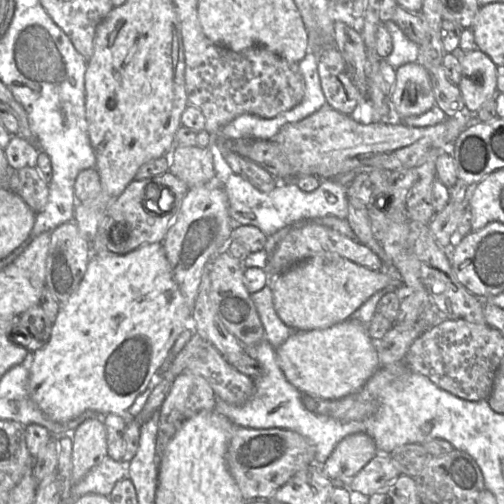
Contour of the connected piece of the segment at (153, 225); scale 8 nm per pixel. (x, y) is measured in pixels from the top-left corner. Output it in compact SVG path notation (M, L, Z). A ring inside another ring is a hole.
M170 171L142 180L134 179L131 181L103 215L97 234L90 243L91 254L112 252L123 255L144 244L162 243L188 189L187 184ZM150 183L157 184L161 188L166 188L172 194L173 204L170 210L158 215L146 208L145 190Z

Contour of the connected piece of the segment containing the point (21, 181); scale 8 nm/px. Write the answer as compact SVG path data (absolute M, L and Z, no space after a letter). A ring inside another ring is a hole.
M25 166L11 170L8 188L16 193L35 213L41 211L48 200L48 183L36 167Z

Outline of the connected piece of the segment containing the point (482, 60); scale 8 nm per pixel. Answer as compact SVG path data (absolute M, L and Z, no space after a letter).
M481 50L459 53L462 76L457 85L466 109L475 114L497 92L497 66Z

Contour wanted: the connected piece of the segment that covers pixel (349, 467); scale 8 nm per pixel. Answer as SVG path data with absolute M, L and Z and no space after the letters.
M355 433L336 445L320 469L330 480L343 480L358 474L377 454L372 437L365 433Z

